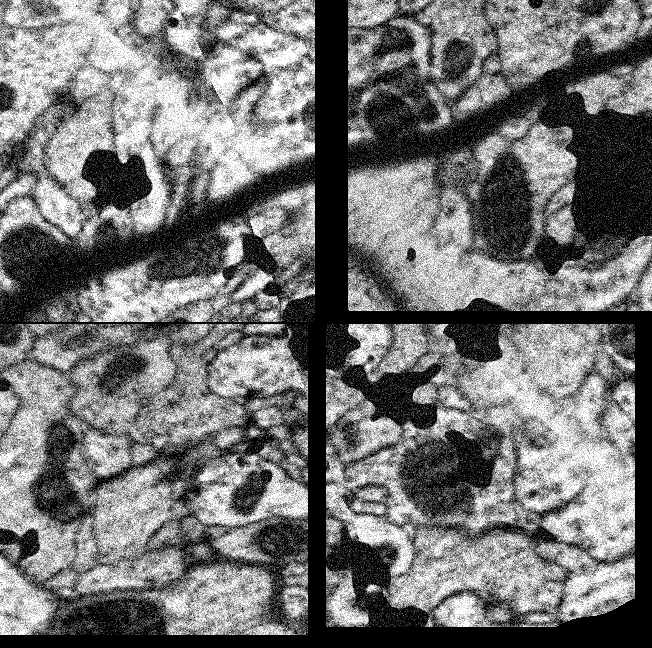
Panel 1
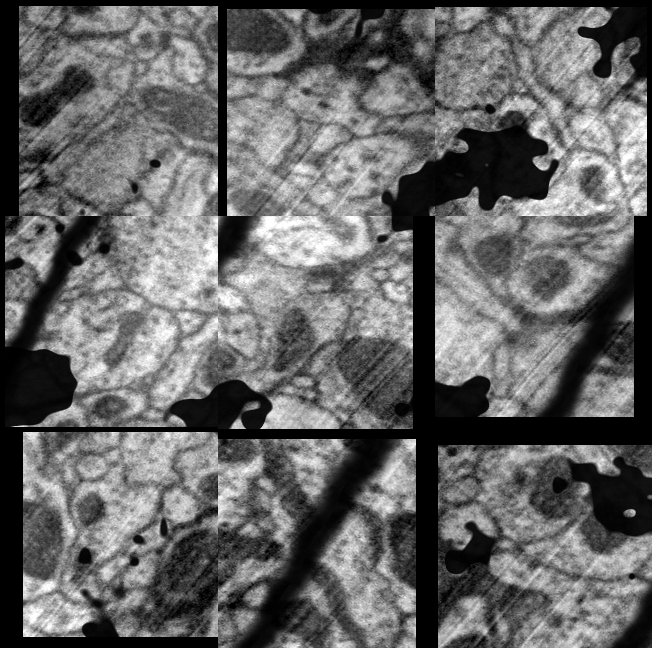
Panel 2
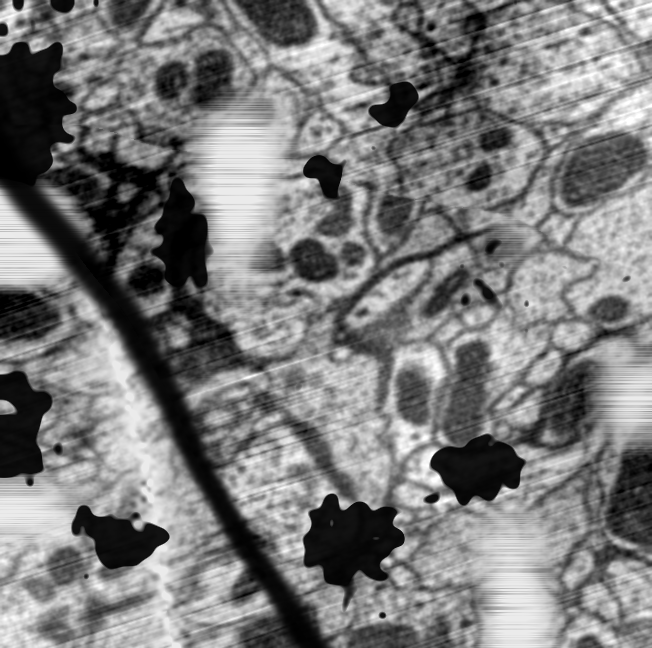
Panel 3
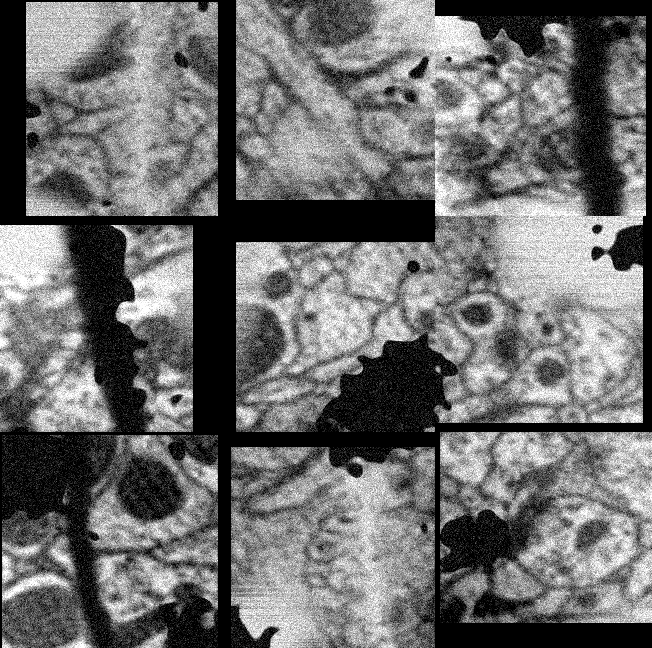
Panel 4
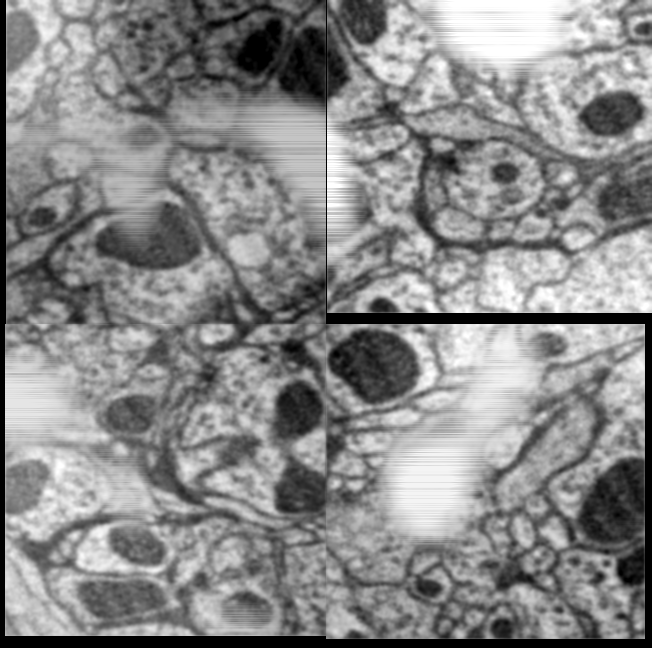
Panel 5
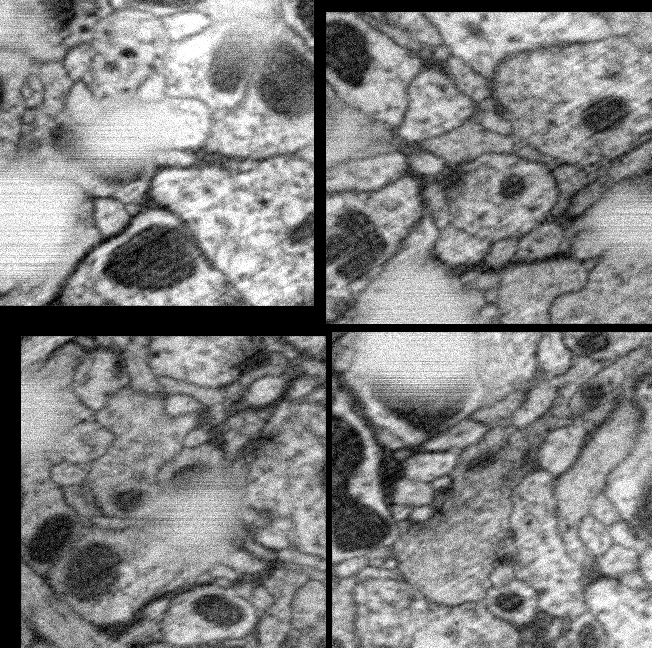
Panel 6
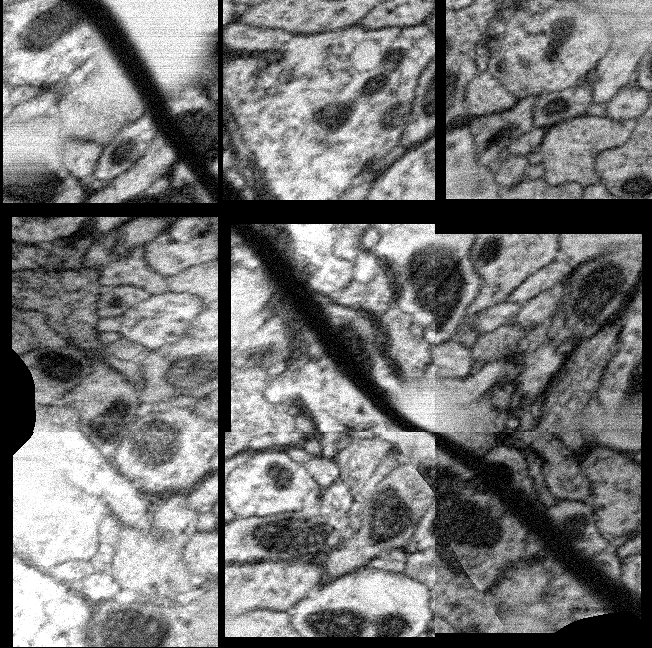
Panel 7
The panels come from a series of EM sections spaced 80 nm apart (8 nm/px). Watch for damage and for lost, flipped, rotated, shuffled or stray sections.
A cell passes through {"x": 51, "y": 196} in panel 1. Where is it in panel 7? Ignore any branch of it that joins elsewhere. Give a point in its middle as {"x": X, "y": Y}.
{"x": 83, "y": 158}

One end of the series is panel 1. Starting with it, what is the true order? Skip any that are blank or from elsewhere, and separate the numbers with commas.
1, 3, 2, 7, 4, 6, 5

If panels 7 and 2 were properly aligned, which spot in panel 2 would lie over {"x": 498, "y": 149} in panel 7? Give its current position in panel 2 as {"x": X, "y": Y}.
{"x": 75, "y": 436}

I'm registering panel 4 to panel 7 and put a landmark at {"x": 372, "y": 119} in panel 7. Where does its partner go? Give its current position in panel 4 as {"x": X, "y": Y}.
{"x": 161, "y": 643}

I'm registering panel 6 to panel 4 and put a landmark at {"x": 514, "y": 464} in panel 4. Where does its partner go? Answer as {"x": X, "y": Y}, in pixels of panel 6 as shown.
{"x": 432, "y": 100}

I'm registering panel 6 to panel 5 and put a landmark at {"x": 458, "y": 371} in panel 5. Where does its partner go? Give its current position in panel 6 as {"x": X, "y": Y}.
{"x": 505, "y": 383}

